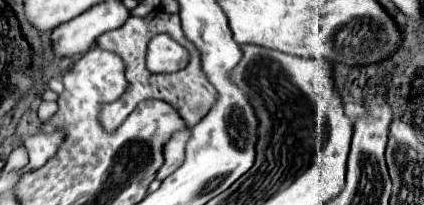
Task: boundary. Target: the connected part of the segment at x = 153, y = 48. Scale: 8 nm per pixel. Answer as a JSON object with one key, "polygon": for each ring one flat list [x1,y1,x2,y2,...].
{"polygon":[[158,33,150,39,146,54,146,66,151,73,170,73,188,65,190,53,168,33]]}

